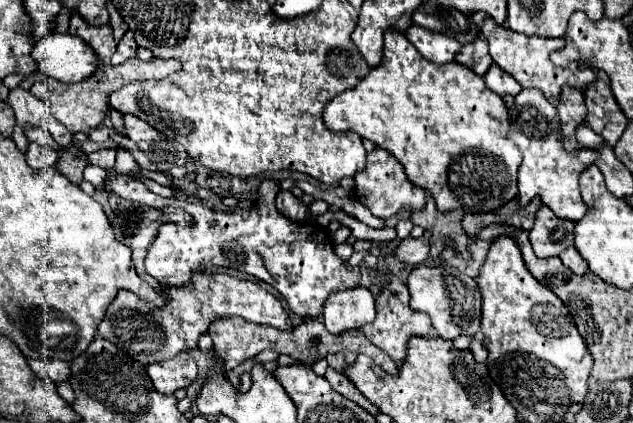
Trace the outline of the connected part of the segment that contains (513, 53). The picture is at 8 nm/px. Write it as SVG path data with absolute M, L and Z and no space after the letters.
M485 16L481 34L485 36L485 40L489 44L489 54L495 64L499 64L507 74L511 74L523 88L539 88L551 104L557 104L561 86L567 82L567 72L557 68L555 64L551 64L549 54L551 54L551 50L557 50L565 44L563 38L523 36L519 32L511 32L511 28L507 28L507 26L497 24L491 16Z

